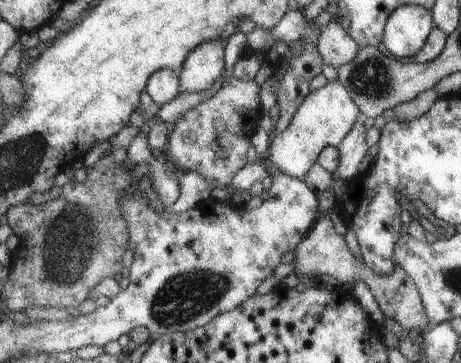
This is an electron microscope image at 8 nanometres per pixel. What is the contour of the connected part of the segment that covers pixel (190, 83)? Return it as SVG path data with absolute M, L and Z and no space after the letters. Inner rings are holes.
M212 39L200 43L186 57L182 67L177 70L178 90L188 92L206 90L217 78L223 77L225 44L226 42L222 39Z

